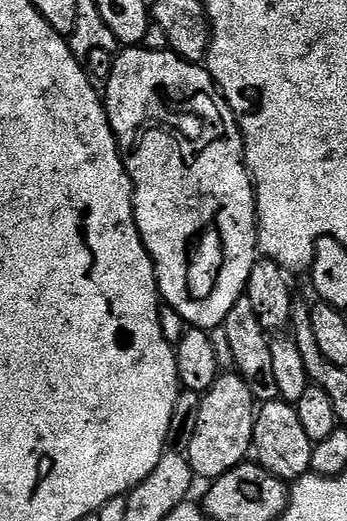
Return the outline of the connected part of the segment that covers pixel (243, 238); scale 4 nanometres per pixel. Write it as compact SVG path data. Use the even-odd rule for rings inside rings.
M125 47L113 58L113 73L103 85L105 113L117 137L117 150L121 152L121 162L125 164L127 175L133 184L133 214L139 235L145 244L145 250L153 261L157 276L157 292L162 302L179 311L186 326L195 329L213 330L224 326L231 307L241 297L246 296L251 267L259 260L257 248L257 191L248 165L245 164L245 144L241 138L241 128L237 125L231 107L213 81L208 69L200 64L185 61L172 51L151 51L144 47Z

